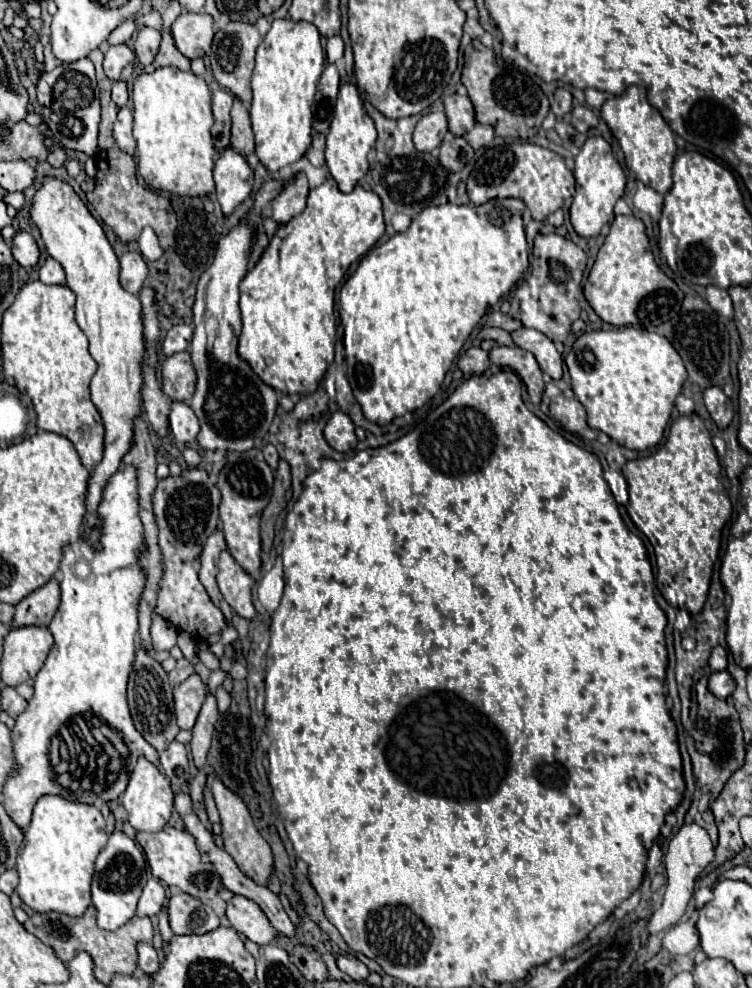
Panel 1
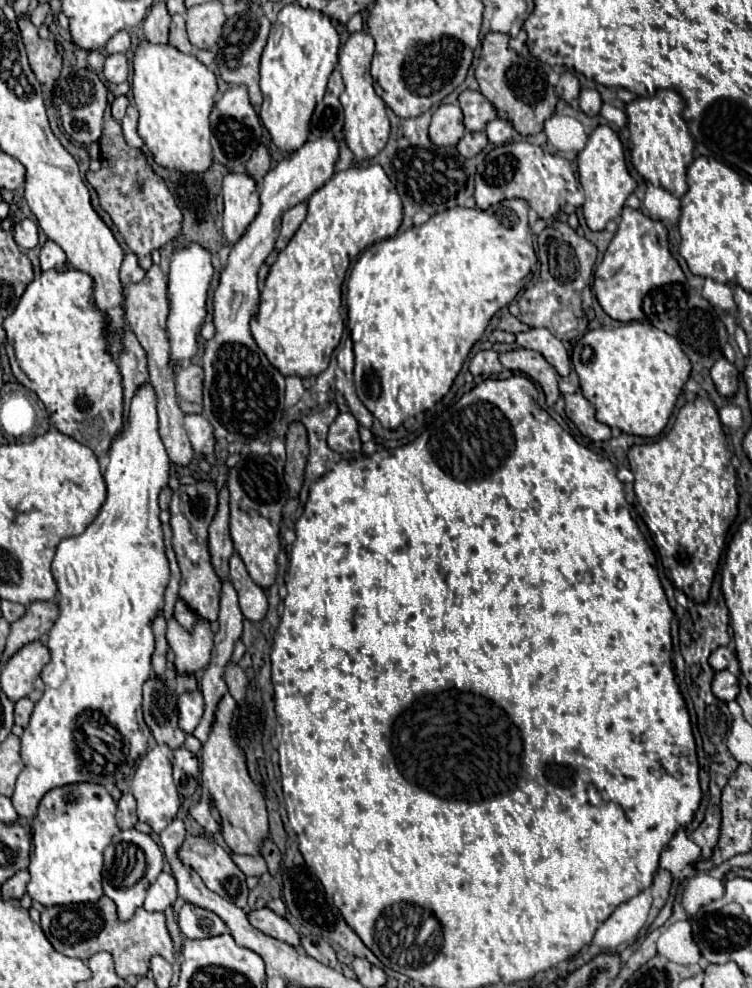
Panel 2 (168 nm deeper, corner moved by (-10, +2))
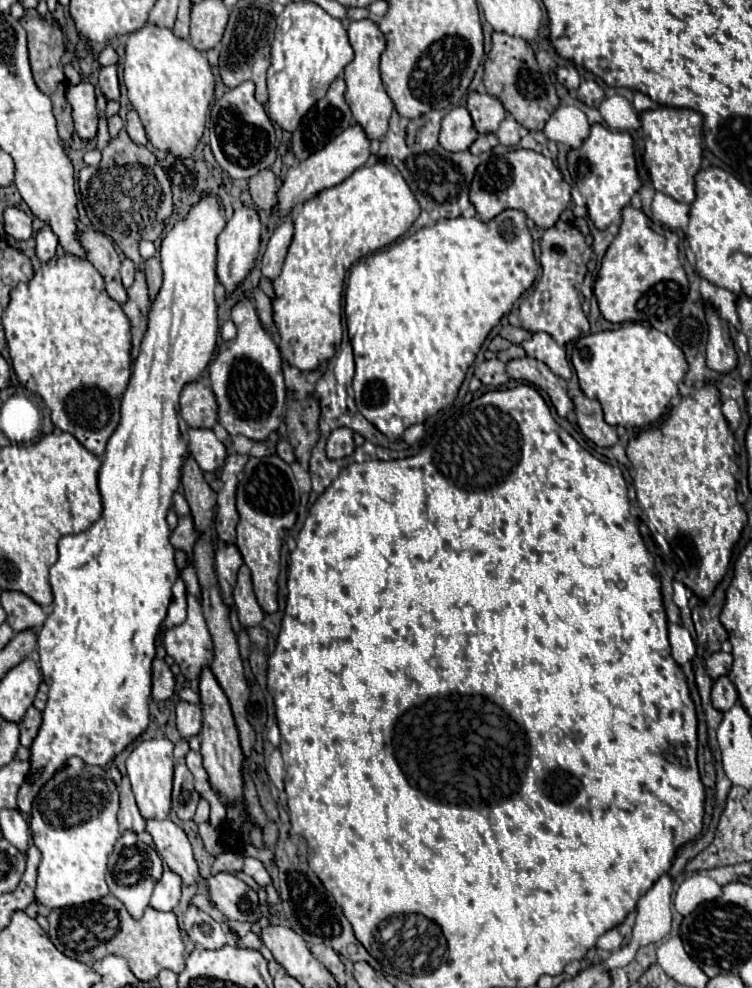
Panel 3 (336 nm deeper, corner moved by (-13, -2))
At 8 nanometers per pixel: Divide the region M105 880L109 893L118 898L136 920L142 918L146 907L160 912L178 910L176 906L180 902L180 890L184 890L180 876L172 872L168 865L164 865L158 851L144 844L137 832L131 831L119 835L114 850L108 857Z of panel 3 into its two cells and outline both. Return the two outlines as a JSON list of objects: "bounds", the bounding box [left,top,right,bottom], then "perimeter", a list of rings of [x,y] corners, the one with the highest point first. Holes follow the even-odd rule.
[{"bounds":[105,831,164,920],"perimeter":[[[126,831],[119,835],[114,850],[108,857],[105,880],[109,887],[109,893],[112,893],[124,904],[132,918],[139,920],[146,907],[150,905],[154,887],[162,877],[163,867],[164,863],[158,851],[144,844],[138,838],[137,832]]]},{"bounds":[149,865,184,912],"perimeter":[[[164,865],[162,877],[154,887],[149,907],[160,912],[178,910],[176,906],[180,902],[180,890],[184,890],[180,876],[172,872],[168,865]]]}]

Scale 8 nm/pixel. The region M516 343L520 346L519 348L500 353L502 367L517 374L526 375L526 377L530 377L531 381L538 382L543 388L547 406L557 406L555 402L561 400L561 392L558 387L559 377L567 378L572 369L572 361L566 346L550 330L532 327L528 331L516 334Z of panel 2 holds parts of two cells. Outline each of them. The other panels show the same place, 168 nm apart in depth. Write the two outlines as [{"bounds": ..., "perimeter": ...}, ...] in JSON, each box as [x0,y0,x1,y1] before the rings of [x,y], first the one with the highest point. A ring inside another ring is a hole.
[{"bounds":[516,328,572,378],"perimeter":[[[532,328],[525,332],[516,334],[516,343],[521,348],[539,352],[553,368],[559,377],[567,378],[572,369],[570,354],[561,340],[546,328]]]},{"bounds":[500,347,560,407],"perimeter":[[[521,347],[511,349],[508,352],[500,353],[500,362],[503,368],[526,375],[526,377],[530,377],[531,381],[538,382],[543,388],[548,407],[557,406],[555,403],[557,400],[560,402],[558,372],[539,352]]]}]

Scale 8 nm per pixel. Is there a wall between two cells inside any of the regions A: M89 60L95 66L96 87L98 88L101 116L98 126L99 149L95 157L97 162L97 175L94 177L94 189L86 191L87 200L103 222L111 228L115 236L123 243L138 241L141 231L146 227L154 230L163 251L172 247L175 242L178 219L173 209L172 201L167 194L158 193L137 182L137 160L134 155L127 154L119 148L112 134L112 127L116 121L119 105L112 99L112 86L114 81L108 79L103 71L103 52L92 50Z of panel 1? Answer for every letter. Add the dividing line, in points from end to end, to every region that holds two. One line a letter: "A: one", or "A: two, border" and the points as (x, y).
A: one

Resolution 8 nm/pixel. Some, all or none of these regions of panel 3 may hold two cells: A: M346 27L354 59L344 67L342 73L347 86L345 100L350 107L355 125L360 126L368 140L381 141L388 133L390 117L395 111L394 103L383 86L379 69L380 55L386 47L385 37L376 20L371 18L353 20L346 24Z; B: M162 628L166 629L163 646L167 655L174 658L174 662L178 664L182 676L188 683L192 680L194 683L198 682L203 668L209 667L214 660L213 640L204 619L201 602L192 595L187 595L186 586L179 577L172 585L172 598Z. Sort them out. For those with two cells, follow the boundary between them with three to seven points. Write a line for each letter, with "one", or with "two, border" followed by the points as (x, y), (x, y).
A: one
B: two, border (187, 595), (185, 619), (181, 623), (166, 629)

